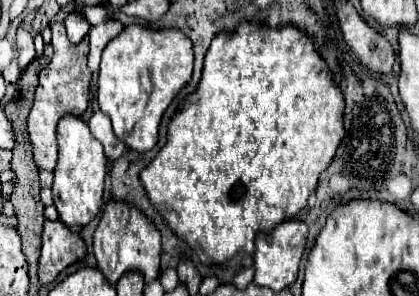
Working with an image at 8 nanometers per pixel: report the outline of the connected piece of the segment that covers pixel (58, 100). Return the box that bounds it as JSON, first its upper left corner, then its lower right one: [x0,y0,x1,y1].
[28,22,90,170]

